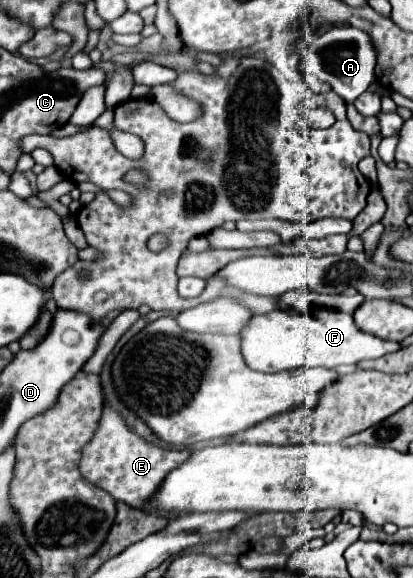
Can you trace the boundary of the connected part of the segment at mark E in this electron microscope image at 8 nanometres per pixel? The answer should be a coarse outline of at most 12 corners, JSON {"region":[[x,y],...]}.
{"region":[[108,403],[84,445],[82,475],[148,511],[190,451],[136,435]]}

